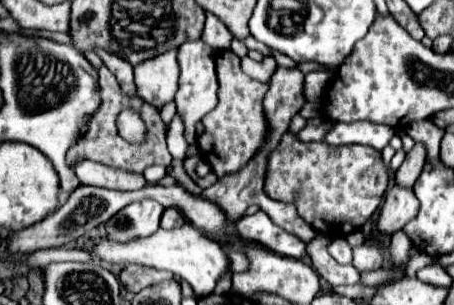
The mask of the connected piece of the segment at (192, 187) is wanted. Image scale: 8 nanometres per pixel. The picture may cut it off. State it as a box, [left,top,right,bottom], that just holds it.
[167,159,201,195]

